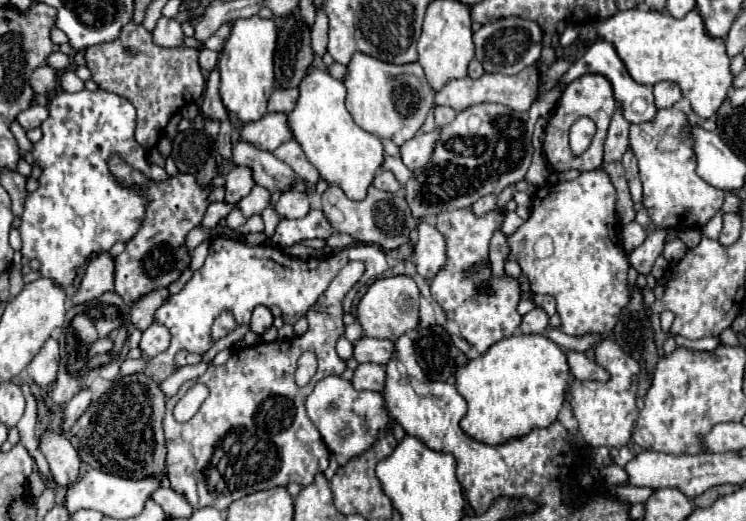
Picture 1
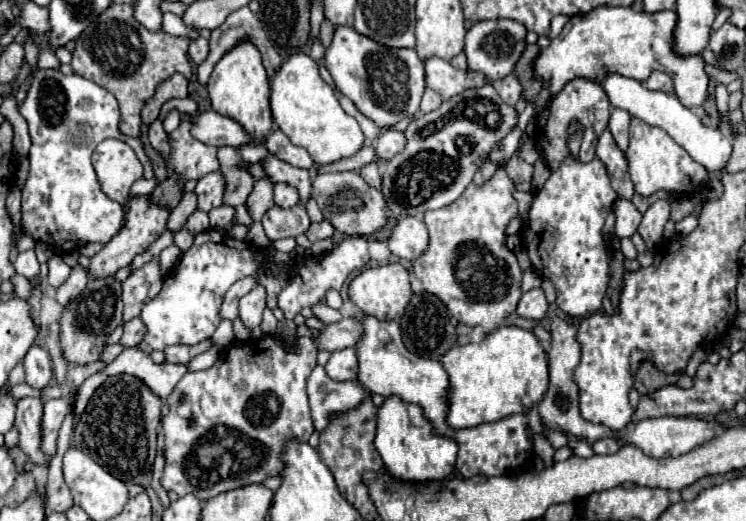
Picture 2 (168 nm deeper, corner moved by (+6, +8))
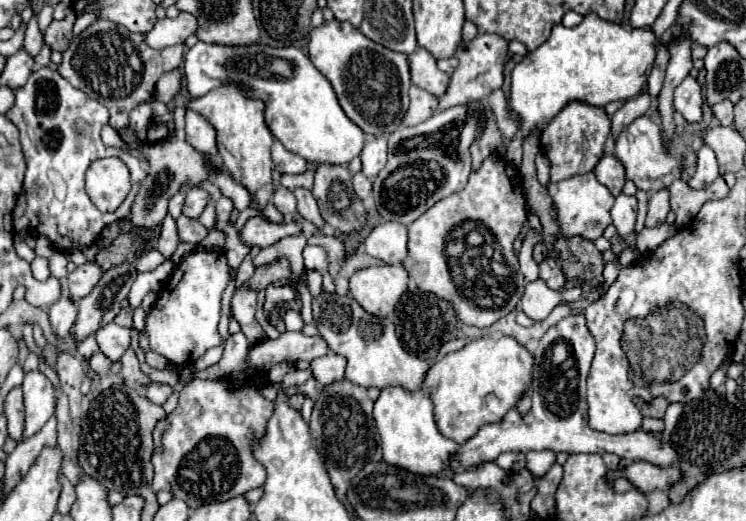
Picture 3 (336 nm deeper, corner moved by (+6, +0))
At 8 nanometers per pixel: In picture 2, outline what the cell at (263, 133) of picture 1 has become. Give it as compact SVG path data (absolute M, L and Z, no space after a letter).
M214 110L202 112L192 116L192 136L208 146L242 146L248 144L250 138L248 134L242 130L242 126L226 116L216 114Z

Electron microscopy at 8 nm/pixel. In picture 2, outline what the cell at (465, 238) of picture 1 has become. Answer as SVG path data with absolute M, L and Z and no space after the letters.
M500 166L496 174L486 180L482 186L470 184L464 194L440 208L440 210L430 210L424 214L424 224L428 228L428 248L424 250L422 256L418 256L412 266L414 266L414 276L422 282L426 292L436 294L446 306L448 312L466 326L482 326L486 332L496 330L518 306L518 300L522 296L520 284L522 284L522 270L516 260L516 256L506 248L506 226L512 218L518 216L518 204L514 200L514 182L508 178L506 170Z

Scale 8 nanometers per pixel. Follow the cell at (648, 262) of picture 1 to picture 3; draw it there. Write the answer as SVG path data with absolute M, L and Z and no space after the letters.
M668 190L654 192L654 194L650 196L650 206L648 206L648 216L646 216L646 228L654 228L654 226L664 224L668 212L670 212Z

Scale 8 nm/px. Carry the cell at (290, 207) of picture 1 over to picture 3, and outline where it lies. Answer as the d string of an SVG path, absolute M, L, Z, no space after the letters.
M278 186L278 188L274 190L274 194L272 194L272 204L274 204L286 218L290 218L290 216L296 214L296 198L294 198L294 194L292 194L290 190L286 190L286 188L282 188L282 186Z

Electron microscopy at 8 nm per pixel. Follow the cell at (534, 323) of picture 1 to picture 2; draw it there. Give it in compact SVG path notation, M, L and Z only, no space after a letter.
M532 288L532 290L522 294L522 298L518 302L518 308L516 308L516 314L522 316L522 318L540 320L540 318L546 316L546 310L548 310L548 302L546 302L544 290L542 288Z

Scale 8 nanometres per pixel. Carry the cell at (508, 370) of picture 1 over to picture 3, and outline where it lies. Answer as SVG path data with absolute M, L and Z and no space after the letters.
M498 336L496 338L480 338L474 342L468 342L462 350L446 354L442 360L438 360L426 374L424 390L430 394L430 400L434 404L434 418L438 430L454 440L464 442L464 438L472 438L480 426L486 426L488 422L500 422L504 414L518 406L520 396L526 392L526 388L532 382L532 354L512 336Z

